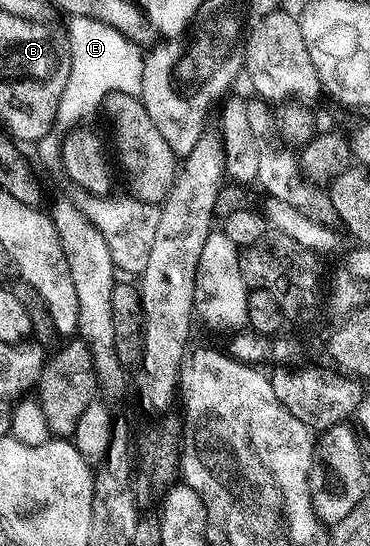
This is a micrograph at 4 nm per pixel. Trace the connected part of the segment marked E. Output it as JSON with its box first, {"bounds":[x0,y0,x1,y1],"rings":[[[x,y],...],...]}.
{"bounds":[54,16,144,134],"rings":[[[70,16],[68,22],[70,73],[68,86],[64,86],[64,94],[60,94],[60,106],[56,106],[59,119],[54,122],[54,131],[59,134],[65,134],[72,126],[85,121],[82,120],[85,116],[92,115],[97,108],[99,111],[115,94],[141,97],[144,78],[144,52],[137,48],[139,45],[135,41],[130,40],[120,30],[92,18]]]}

